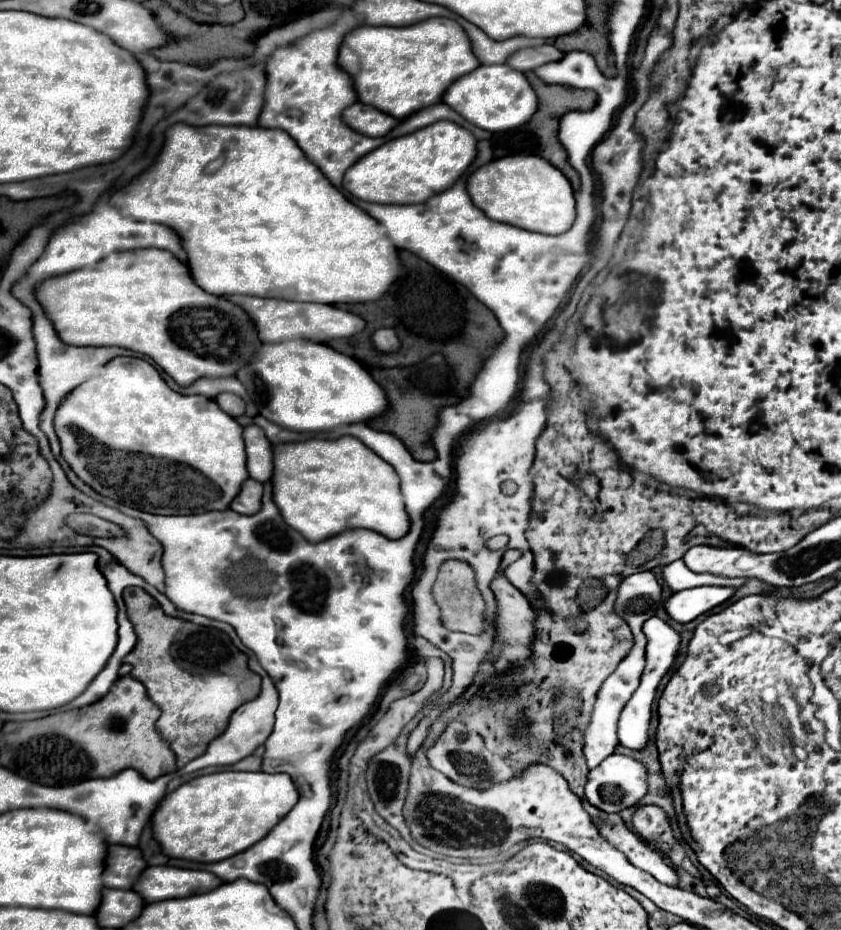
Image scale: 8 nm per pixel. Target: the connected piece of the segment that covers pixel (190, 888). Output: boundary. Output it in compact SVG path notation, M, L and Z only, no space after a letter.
M147 867L137 879L137 887L133 887L145 903L155 903L163 899L189 897L197 893L207 893L219 887L223 881L207 871L193 869L177 869L177 867Z

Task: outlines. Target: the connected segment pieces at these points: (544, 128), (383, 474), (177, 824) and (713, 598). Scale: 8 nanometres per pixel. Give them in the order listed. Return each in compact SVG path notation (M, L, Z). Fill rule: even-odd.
M533 71L525 73L525 77L529 79L531 87L535 89L537 93L537 99L539 99L539 109L533 117L533 121L529 121L529 129L535 133L537 137L537 143L541 147L541 155L557 169L563 171L563 175L569 179L571 187L573 189L579 189L579 175L577 171L567 163L567 153L563 149L563 145L557 141L557 123L559 123L559 115L563 115L565 111L573 111L573 109L579 109L579 111L585 111L585 109L591 109L597 101L597 95L593 91L587 91L587 89L575 89L575 87L565 87L565 85L547 85L543 83Z
M343 435L339 439L307 439L295 443L273 445L273 501L289 527L299 531L307 541L321 541L337 535L345 529L363 527L377 531L389 539L399 539L409 529L409 517L403 507L403 495L399 489L399 479L393 467L389 467L379 455L365 447L359 439Z
M221 771L195 777L161 799L151 815L153 837L167 857L197 863L229 859L259 839L297 803L299 793L289 775L277 773L235 773Z
M695 587L673 593L665 601L667 615L677 623L689 623L699 615L711 611L733 595L731 587Z

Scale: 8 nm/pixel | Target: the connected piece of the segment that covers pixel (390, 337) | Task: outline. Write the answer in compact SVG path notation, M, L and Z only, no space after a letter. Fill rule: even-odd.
M379 329L373 333L373 345L383 351L383 353L389 353L389 351L397 351L399 349L399 341L397 341L397 333L393 329Z

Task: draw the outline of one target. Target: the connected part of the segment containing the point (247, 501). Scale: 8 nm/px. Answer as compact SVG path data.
M245 479L239 495L233 499L229 507L241 515L253 515L255 511L261 509L261 495L263 495L263 485L257 483L255 479Z

